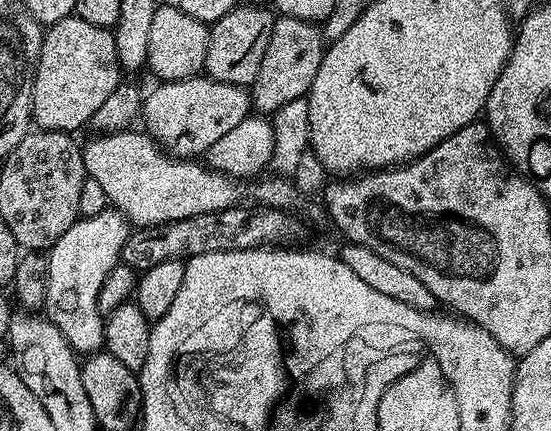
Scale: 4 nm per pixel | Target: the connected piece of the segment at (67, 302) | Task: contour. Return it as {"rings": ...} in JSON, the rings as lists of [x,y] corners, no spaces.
{"rings":[[[114,207],[97,215],[81,217],[48,250],[49,278],[47,279],[44,312],[49,321],[63,331],[63,339],[78,354],[96,353],[105,344],[105,317],[100,309],[101,289],[111,269],[120,262],[123,243],[127,243],[131,223]]]}

